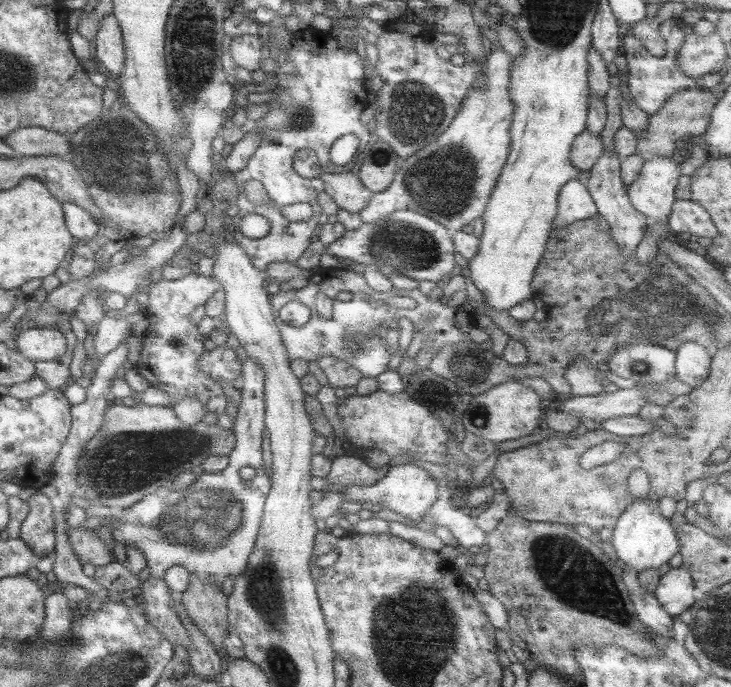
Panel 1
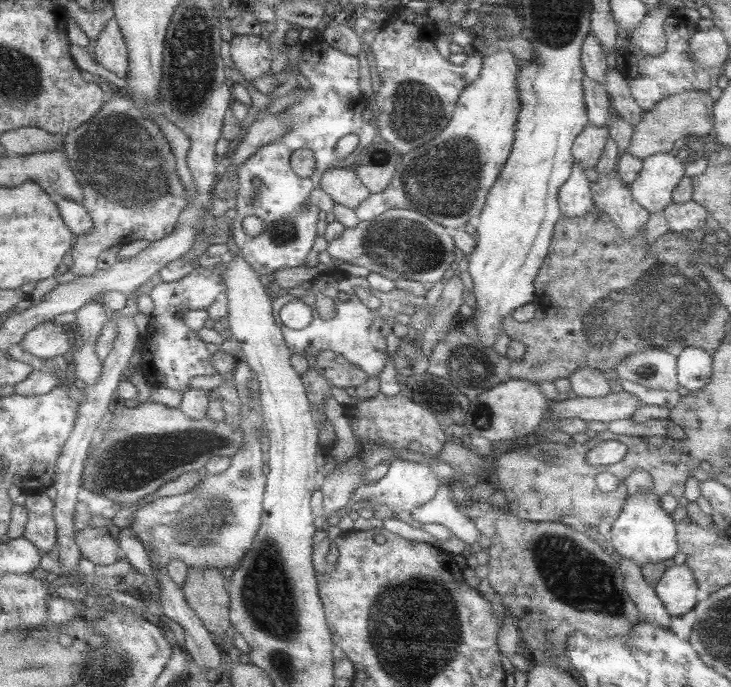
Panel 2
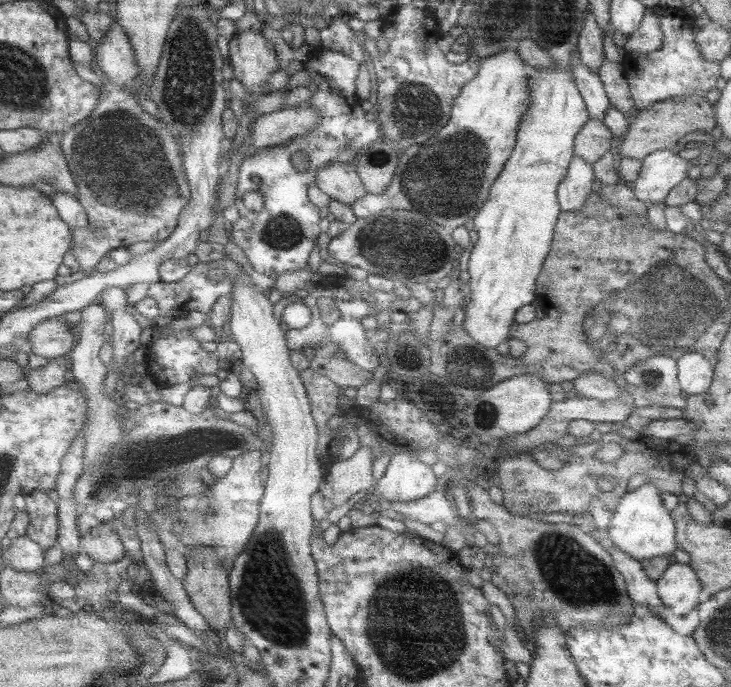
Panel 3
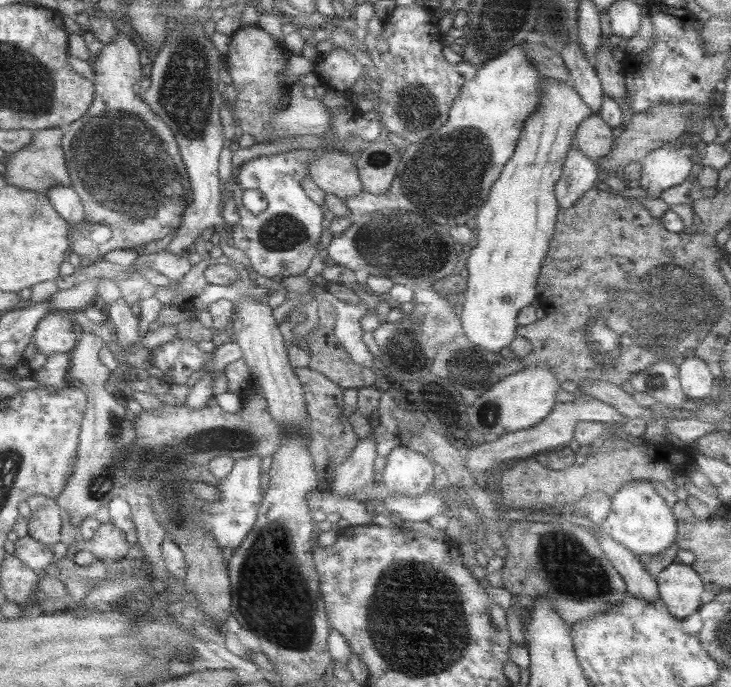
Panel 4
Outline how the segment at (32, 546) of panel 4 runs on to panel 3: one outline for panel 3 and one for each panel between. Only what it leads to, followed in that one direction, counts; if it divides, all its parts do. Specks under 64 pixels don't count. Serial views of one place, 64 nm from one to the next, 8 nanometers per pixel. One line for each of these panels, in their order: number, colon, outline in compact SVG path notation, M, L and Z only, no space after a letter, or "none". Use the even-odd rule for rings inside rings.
3: M29 536L17 538L11 542L11 548L5 552L3 558L3 566L15 566L15 570L19 572L31 572L31 574L39 574L39 570L45 570L45 566L49 564L45 558L45 548L35 542Z

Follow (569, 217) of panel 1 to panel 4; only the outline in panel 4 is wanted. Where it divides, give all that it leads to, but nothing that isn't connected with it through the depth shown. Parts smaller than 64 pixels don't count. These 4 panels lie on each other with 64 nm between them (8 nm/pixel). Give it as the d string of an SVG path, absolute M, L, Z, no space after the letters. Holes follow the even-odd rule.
M575 138L571 142L571 148L565 158L563 174L555 184L555 198L559 208L571 208L587 190L595 188L597 182L597 164L581 154L581 150L575 144Z

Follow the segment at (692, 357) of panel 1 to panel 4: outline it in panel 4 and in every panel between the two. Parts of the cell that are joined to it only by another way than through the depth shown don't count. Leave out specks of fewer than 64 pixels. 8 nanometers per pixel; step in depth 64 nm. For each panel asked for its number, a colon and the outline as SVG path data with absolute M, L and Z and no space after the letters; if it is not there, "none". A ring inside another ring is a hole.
2: M683 348L677 356L677 382L685 390L699 392L711 378L713 356L705 354L699 348Z
3: M695 352L683 354L677 360L677 380L681 386L681 394L685 396L701 396L713 382L713 370L709 360L697 356Z
4: M687 358L679 366L679 384L687 400L705 400L709 402L713 392L713 376L709 366L697 358Z

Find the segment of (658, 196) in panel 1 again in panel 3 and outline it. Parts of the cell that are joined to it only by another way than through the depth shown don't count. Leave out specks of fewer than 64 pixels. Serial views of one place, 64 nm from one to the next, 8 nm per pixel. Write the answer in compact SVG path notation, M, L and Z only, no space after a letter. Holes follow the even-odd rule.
M655 150L641 160L641 172L633 182L639 202L663 202L669 190L687 178L691 162L683 160L677 150Z

